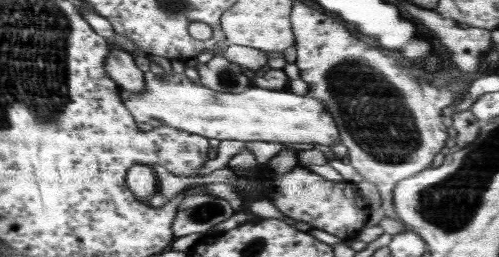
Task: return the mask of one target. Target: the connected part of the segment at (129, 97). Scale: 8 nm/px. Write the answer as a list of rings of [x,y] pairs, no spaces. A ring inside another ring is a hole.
[[[166,67],[163,75],[155,75],[153,72],[144,73],[145,86],[142,92],[131,92],[123,89],[120,92],[121,100],[125,105],[125,108],[131,113],[134,118],[137,128],[147,132],[152,131],[156,128],[165,126],[170,126],[171,128],[177,128],[185,132],[190,132],[191,134],[198,134],[205,136],[205,138],[218,138],[219,140],[242,140],[243,142],[275,142],[275,143],[313,143],[315,144],[325,144],[325,146],[333,146],[333,144],[339,144],[339,130],[331,118],[331,114],[325,110],[325,104],[321,100],[315,102],[315,97],[311,96],[297,96],[297,94],[291,94],[291,92],[283,92],[283,90],[265,90],[265,88],[246,88],[245,92],[240,93],[220,93],[201,84],[194,84],[189,80],[184,74],[176,74],[169,67]]]

